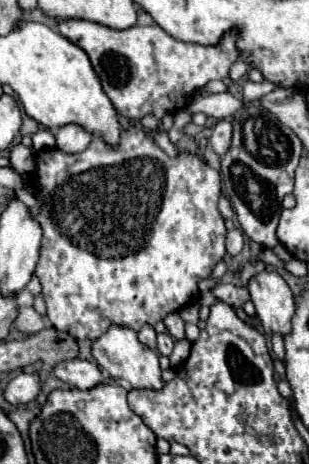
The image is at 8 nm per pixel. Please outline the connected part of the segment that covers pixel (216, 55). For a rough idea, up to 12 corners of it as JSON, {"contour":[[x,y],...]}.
{"contour":[[57,19],[113,107],[133,121],[181,111],[239,59],[159,25]]}

